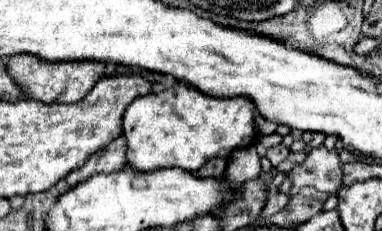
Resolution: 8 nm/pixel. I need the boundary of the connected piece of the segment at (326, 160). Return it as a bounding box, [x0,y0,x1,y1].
[290,144,342,196]

